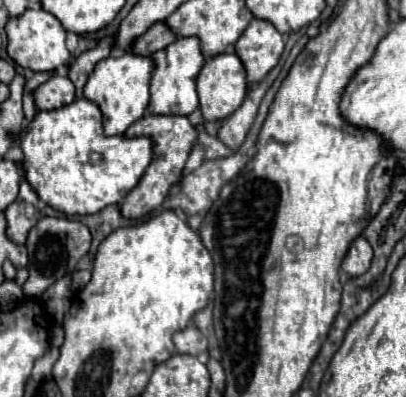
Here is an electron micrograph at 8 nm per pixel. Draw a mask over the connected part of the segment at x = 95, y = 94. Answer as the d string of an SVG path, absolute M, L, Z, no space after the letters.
M130 51L118 55L118 57L108 57L102 59L94 73L90 75L86 87L84 87L84 97L92 103L96 103L102 111L102 123L104 123L104 135L122 135L134 121L138 121L146 109L148 109L148 99L150 99L150 75L152 75L152 59L150 57L140 57Z

